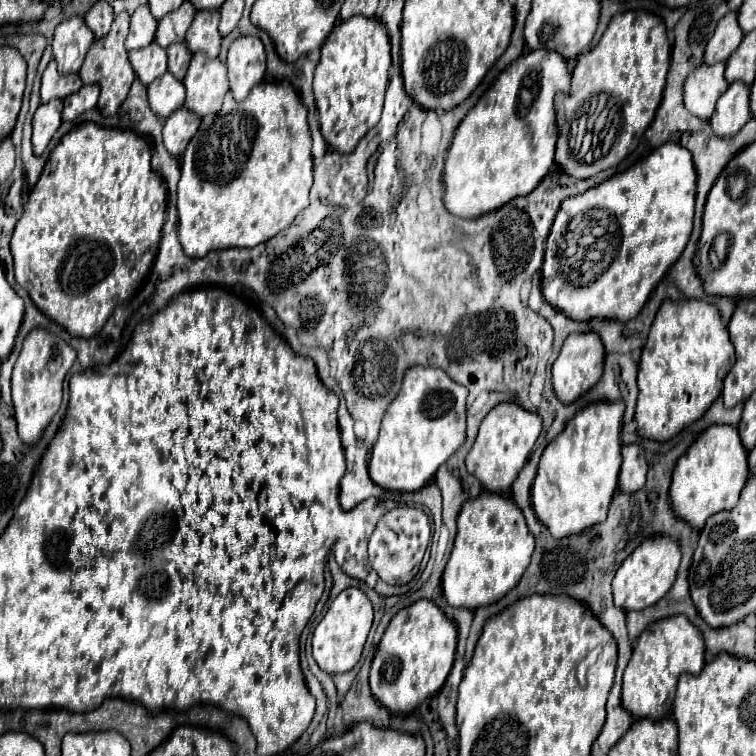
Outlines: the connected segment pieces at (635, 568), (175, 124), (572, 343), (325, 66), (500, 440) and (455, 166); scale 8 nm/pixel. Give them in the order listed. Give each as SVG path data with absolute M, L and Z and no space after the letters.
M651 536L645 542L641 542L631 556L625 558L625 562L619 566L615 580L613 580L613 596L615 604L623 610L645 610L653 606L675 582L675 574L681 562L681 550L677 540L669 536Z
M185 106L175 110L163 126L163 144L169 150L171 156L181 158L181 152L185 152L189 140L195 136L199 128L199 116L189 112Z
M583 332L583 334L569 334L561 354L557 356L553 364L553 390L555 396L563 404L575 402L581 394L585 394L589 388L597 384L597 380L603 374L603 358L605 358L605 348L601 344L601 338L595 332Z
M353 16L343 20L321 46L321 60L315 68L313 92L319 112L319 126L331 150L351 154L359 140L379 122L383 96L389 84L391 46L385 26L377 18Z
M515 402L497 404L483 418L483 422L479 426L479 434L475 438L475 444L465 458L469 474L477 476L477 480L481 480L485 490L499 492L499 494L505 492L507 488L511 488L513 480L525 466L525 462L539 438L539 432L541 432L541 416L539 414L525 410Z
M549 50L525 52L507 70L499 74L495 84L479 98L479 102L467 112L467 116L457 126L447 152L443 170L443 204L453 216L477 218L501 208L517 196L525 196L535 190L535 186L545 178L545 174L553 166L557 140L553 98L557 92L567 92L569 82L571 74L567 70L567 62L561 54Z

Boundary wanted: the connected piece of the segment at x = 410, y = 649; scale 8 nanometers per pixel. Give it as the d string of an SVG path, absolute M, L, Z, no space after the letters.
M431 600L401 608L387 624L371 664L369 684L373 698L391 714L411 714L423 700L441 690L453 668L455 650L457 628Z

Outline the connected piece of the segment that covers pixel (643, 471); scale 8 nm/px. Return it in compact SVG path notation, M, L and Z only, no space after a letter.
M629 444L623 446L623 464L619 472L619 490L621 492L637 492L645 486L647 476L647 458L641 446Z

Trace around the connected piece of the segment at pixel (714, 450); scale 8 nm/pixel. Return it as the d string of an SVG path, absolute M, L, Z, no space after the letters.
M729 424L709 426L675 464L669 488L673 512L677 512L677 516L691 528L701 530L709 516L721 510L731 510L737 504L747 478L747 450L739 440L737 428Z

